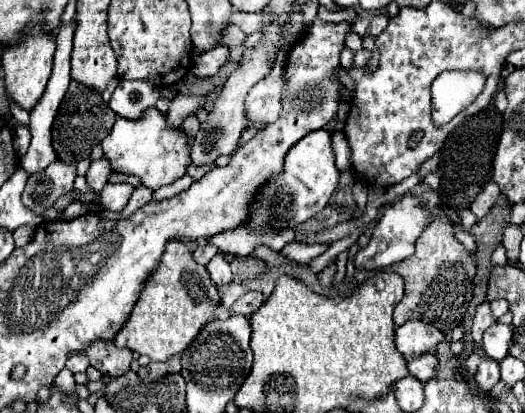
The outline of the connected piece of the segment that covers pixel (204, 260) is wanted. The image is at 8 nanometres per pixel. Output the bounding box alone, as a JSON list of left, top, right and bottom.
[194,244,216,264]

